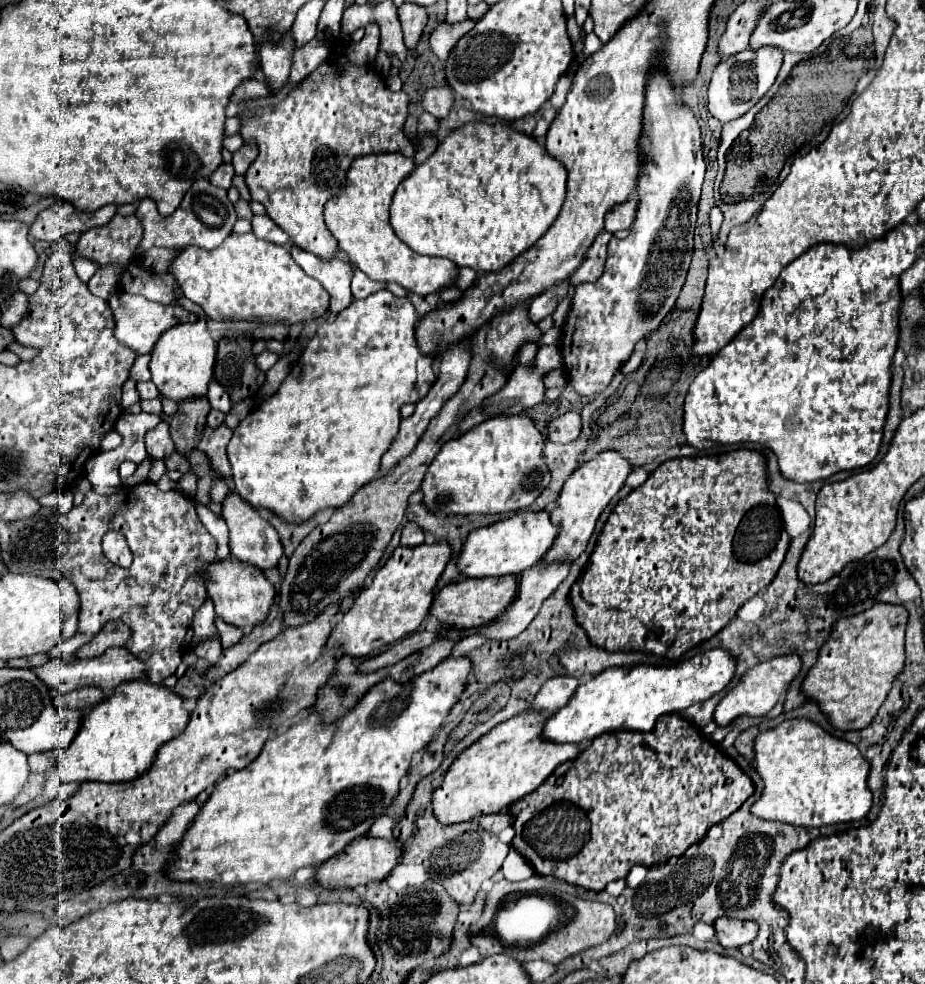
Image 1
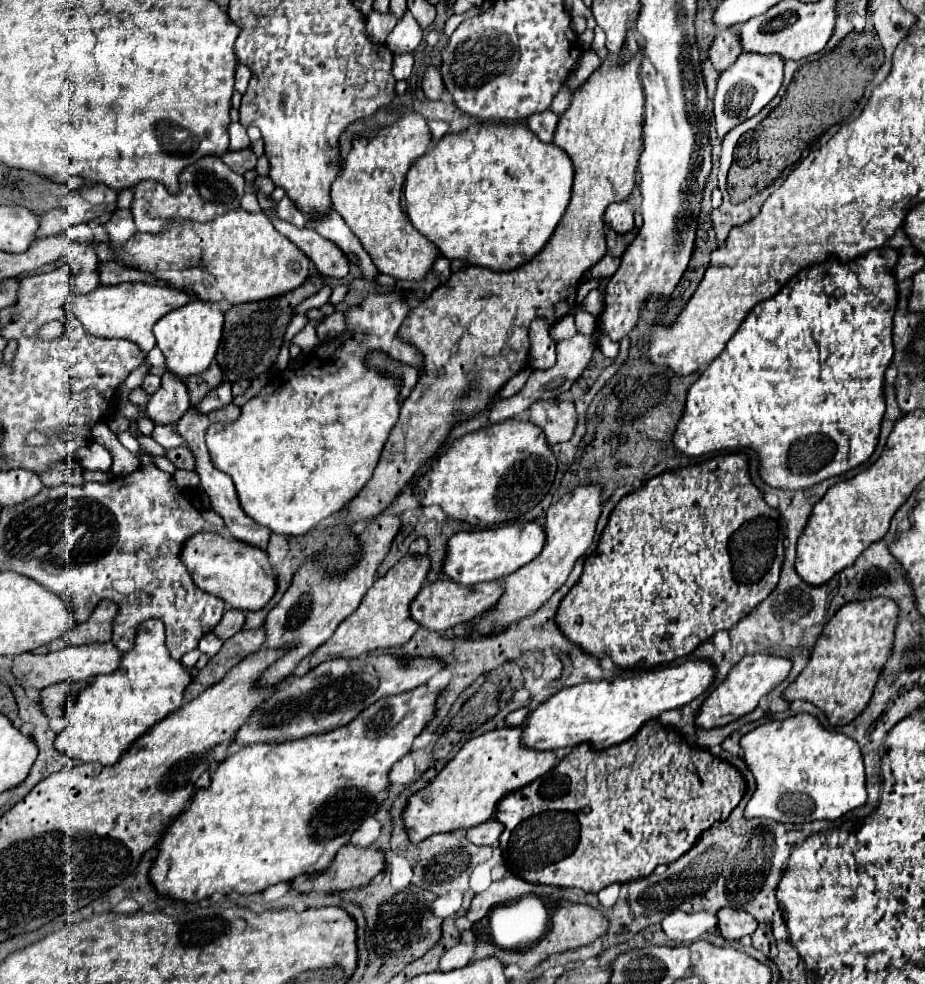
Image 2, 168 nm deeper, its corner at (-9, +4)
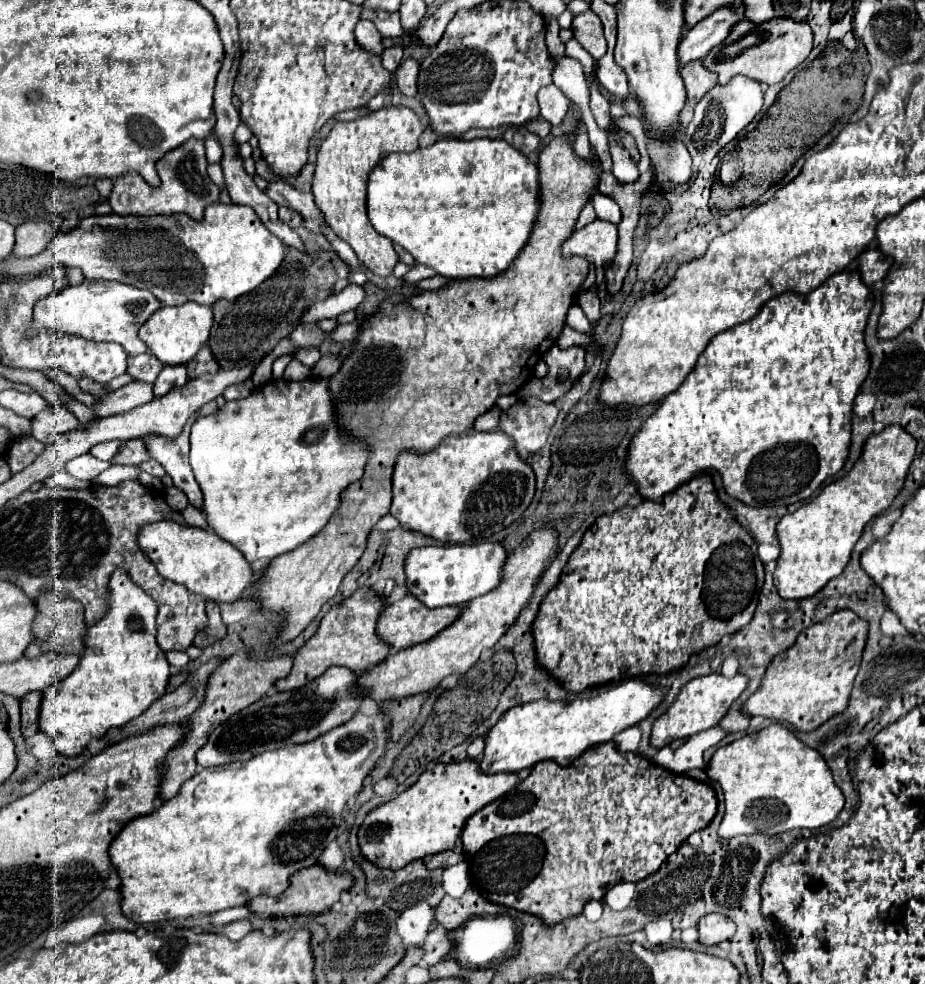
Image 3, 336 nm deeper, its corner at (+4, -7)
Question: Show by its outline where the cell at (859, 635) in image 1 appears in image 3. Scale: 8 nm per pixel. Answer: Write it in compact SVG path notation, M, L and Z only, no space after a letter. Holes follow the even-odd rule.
M840 610L800 632L792 648L768 664L760 688L742 704L742 714L784 720L800 732L810 732L848 706L854 676L860 668L868 622L852 610Z

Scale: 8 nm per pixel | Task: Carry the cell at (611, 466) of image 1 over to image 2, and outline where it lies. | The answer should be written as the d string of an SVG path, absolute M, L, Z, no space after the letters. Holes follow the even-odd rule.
M589 483L585 487L575 487L573 491L565 493L557 503L553 503L547 511L547 521L545 521L545 549L537 559L533 559L525 569L517 569L517 573L505 577L505 593L499 599L497 607L491 609L485 615L485 621L481 623L479 631L487 633L493 625L493 621L501 621L503 625L515 623L529 613L537 611L569 577L575 561L585 555L589 545L593 543L595 535L595 525L605 507L603 499L603 485L601 483Z

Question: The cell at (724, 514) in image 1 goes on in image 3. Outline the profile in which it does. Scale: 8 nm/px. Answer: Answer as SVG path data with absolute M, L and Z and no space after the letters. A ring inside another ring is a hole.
M708 474L694 476L686 484L668 492L658 502L644 500L636 508L622 506L614 514L600 516L586 530L580 546L572 552L572 556L568 558L568 564L564 566L564 570L560 574L560 584L556 588L552 588L552 592L548 592L548 596L544 596L544 600L540 604L540 612L532 624L536 664L540 664L540 668L544 668L548 674L556 676L556 680L560 680L562 688L566 688L568 692L582 692L596 684L620 682L620 680L628 680L628 678L636 678L636 676L644 676L644 674L668 674L672 670L686 666L692 652L694 654L704 652L706 648L716 646L724 636L730 636L730 634L738 632L742 626L746 626L754 616L762 582L764 582L764 566L758 558L756 542L734 520L732 512L718 500L712 478Z

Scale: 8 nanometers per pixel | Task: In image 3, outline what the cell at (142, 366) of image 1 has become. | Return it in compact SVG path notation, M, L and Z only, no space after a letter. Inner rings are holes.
M150 352L128 358L128 374L130 374L134 380L154 382L156 376L160 374L160 368L162 368L162 362L156 360L156 356L152 356Z

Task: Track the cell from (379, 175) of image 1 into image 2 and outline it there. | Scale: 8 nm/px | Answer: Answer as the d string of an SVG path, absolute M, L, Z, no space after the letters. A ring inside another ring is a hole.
M409 113L391 127L377 133L375 139L355 139L345 159L343 173L331 185L333 209L343 217L353 235L363 243L379 273L395 279L421 281L431 273L433 263L441 257L439 249L427 241L409 223L401 207L401 187L411 163L431 147L431 133L419 113Z

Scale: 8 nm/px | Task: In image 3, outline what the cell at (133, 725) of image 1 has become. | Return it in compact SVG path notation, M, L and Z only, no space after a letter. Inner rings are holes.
M116 568L108 582L108 604L106 614L94 626L88 626L84 632L84 652L80 656L80 664L74 668L70 676L58 680L46 692L42 692L40 704L40 730L48 734L56 750L64 756L76 756L84 750L84 746L92 738L102 738L110 728L124 726L132 718L140 716L154 700L158 700L168 686L170 666L166 656L160 652L156 644L156 604L154 600L130 580L128 572Z

